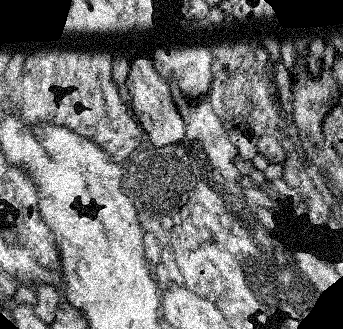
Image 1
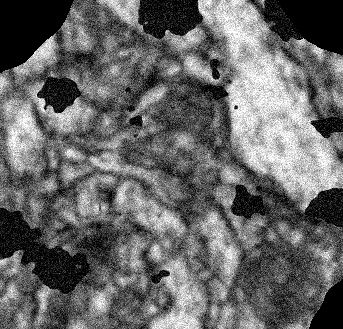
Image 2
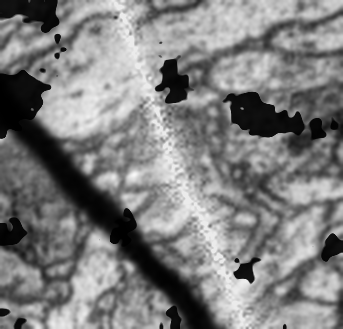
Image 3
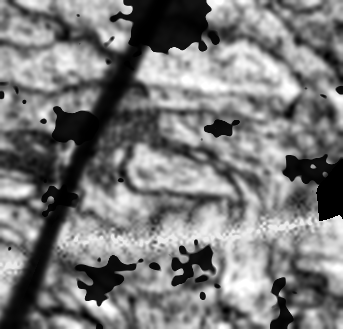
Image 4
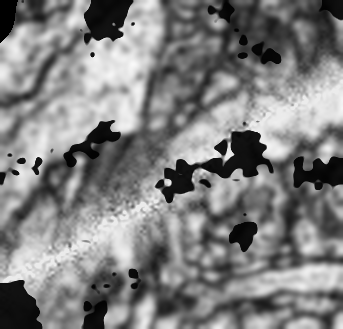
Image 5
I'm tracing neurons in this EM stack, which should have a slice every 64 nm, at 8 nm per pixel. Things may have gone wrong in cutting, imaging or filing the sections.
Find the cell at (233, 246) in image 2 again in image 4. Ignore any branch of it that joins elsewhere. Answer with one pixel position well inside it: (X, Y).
(153, 166)

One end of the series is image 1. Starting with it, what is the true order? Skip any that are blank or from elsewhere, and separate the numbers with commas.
1, 4, 5, 3, 2

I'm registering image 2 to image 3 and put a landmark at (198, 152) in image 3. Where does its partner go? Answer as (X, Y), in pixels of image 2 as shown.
(151, 117)

